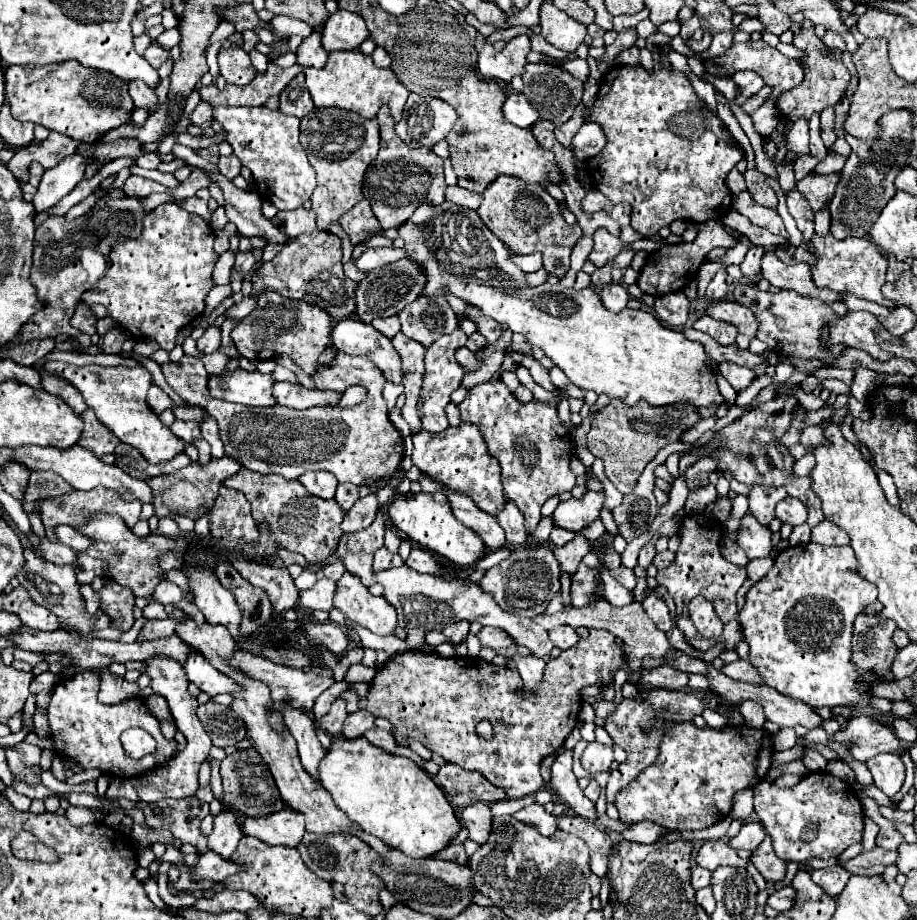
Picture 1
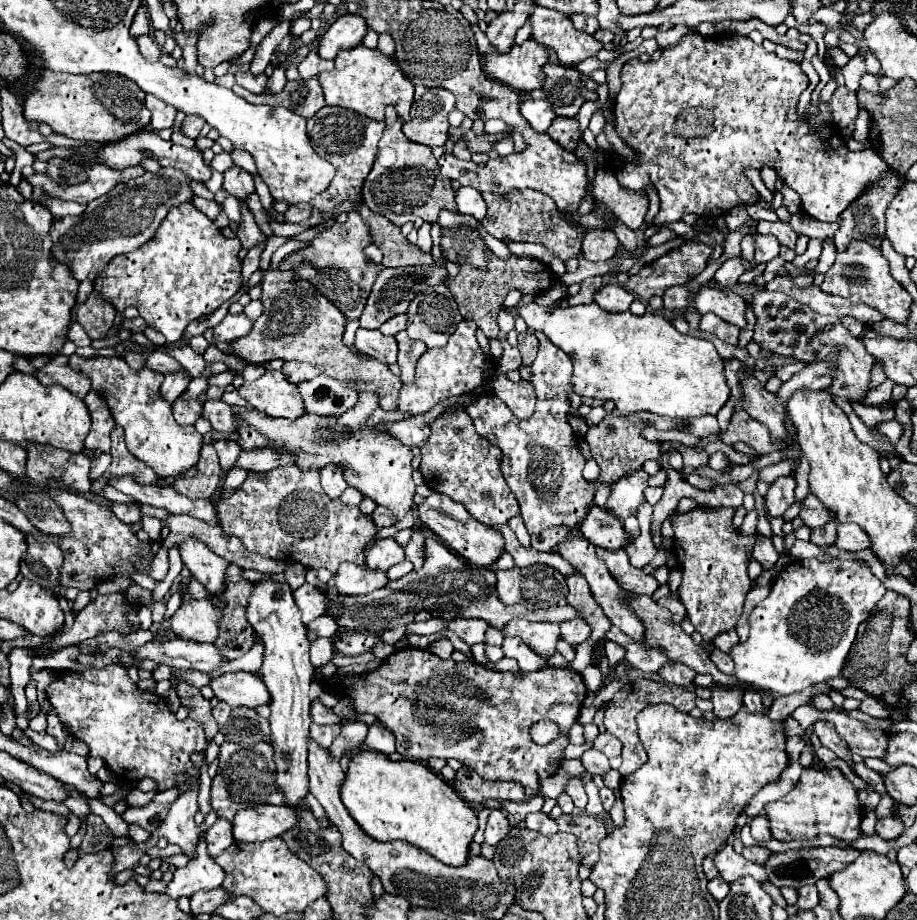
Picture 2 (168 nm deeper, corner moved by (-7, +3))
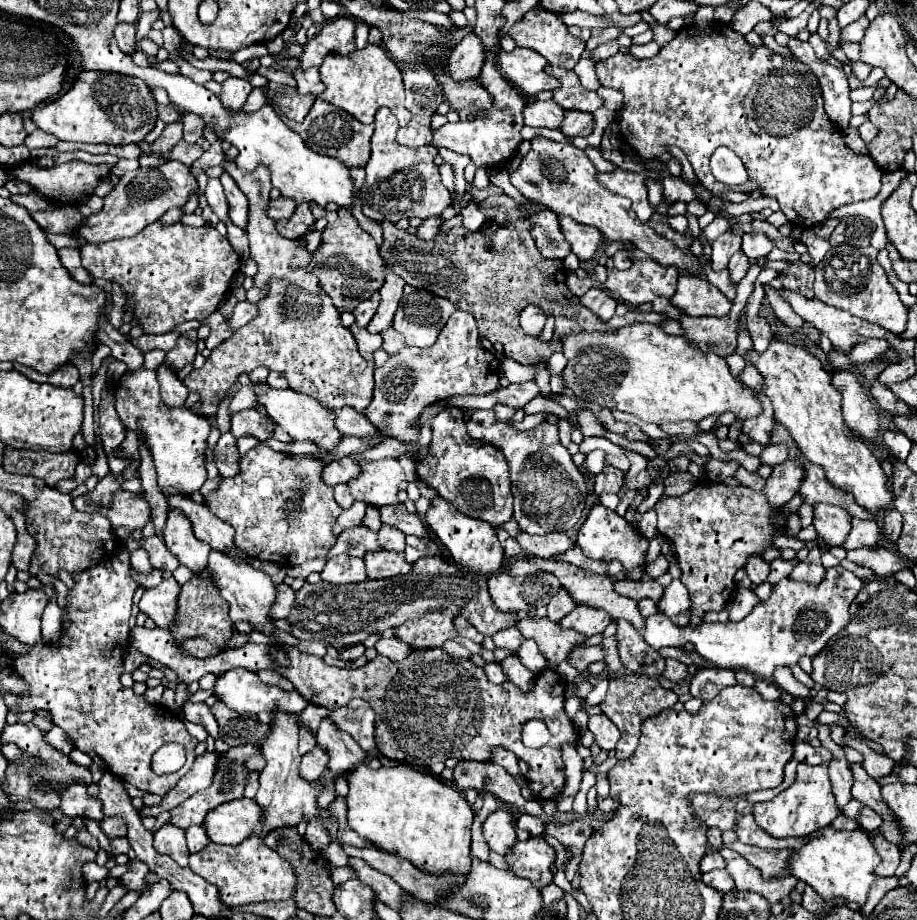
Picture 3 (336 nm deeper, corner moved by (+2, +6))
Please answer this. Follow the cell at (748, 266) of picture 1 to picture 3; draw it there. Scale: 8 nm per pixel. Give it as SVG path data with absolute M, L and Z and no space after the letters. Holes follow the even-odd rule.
M749 232L749 234L743 234L743 244L741 244L741 250L747 254L749 260L755 260L759 256L767 256L773 248L773 242L767 234L761 234L761 232Z

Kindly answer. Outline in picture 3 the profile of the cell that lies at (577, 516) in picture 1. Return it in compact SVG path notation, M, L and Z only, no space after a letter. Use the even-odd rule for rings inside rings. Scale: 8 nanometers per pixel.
M597 504L591 508L591 512L587 514L579 534L577 534L577 544L581 546L581 550L585 552L585 556L593 558L593 560L603 560L603 562L611 562L611 560L619 560L625 570L631 572L631 580L639 580L641 576L641 568L645 564L645 550L647 550L647 538L641 536L623 516L619 516L617 512L605 508L603 504Z

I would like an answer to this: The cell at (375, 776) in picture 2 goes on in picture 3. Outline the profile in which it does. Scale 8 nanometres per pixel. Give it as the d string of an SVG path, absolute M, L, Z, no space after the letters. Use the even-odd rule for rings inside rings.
M367 762L357 766L353 772L347 774L349 782L349 794L347 794L347 820L349 828L355 830L361 838L373 842L377 848L385 852L393 852L409 862L413 862L419 870L431 872L431 874L467 874L471 870L471 822L473 822L473 810L467 804L467 800L457 792L455 788L447 786L433 774L421 772L411 768L409 764L399 764L379 770L373 770Z

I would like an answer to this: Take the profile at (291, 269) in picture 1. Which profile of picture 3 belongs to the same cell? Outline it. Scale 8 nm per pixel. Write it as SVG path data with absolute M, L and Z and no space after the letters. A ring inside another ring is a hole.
M339 210L339 220L327 224L321 234L321 246L313 252L307 270L319 278L321 290L329 294L339 312L353 312L353 308L371 298L375 290L381 288L385 280L383 258L377 252L377 242L369 232L365 232L349 210Z

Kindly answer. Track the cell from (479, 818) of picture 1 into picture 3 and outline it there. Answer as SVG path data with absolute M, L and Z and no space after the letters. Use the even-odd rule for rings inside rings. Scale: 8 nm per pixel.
M505 808L495 810L483 822L483 836L485 836L487 844L489 844L489 848L495 850L497 854L505 854L507 848L511 848L517 842L513 822L515 822L513 814L507 812Z

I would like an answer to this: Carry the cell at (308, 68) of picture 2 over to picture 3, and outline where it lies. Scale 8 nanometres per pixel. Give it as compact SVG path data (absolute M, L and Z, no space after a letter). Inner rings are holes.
M299 66L293 70L293 78L297 82L297 90L301 94L319 94L323 92L323 82L319 78L319 70L317 68L309 68L309 70L299 70Z

